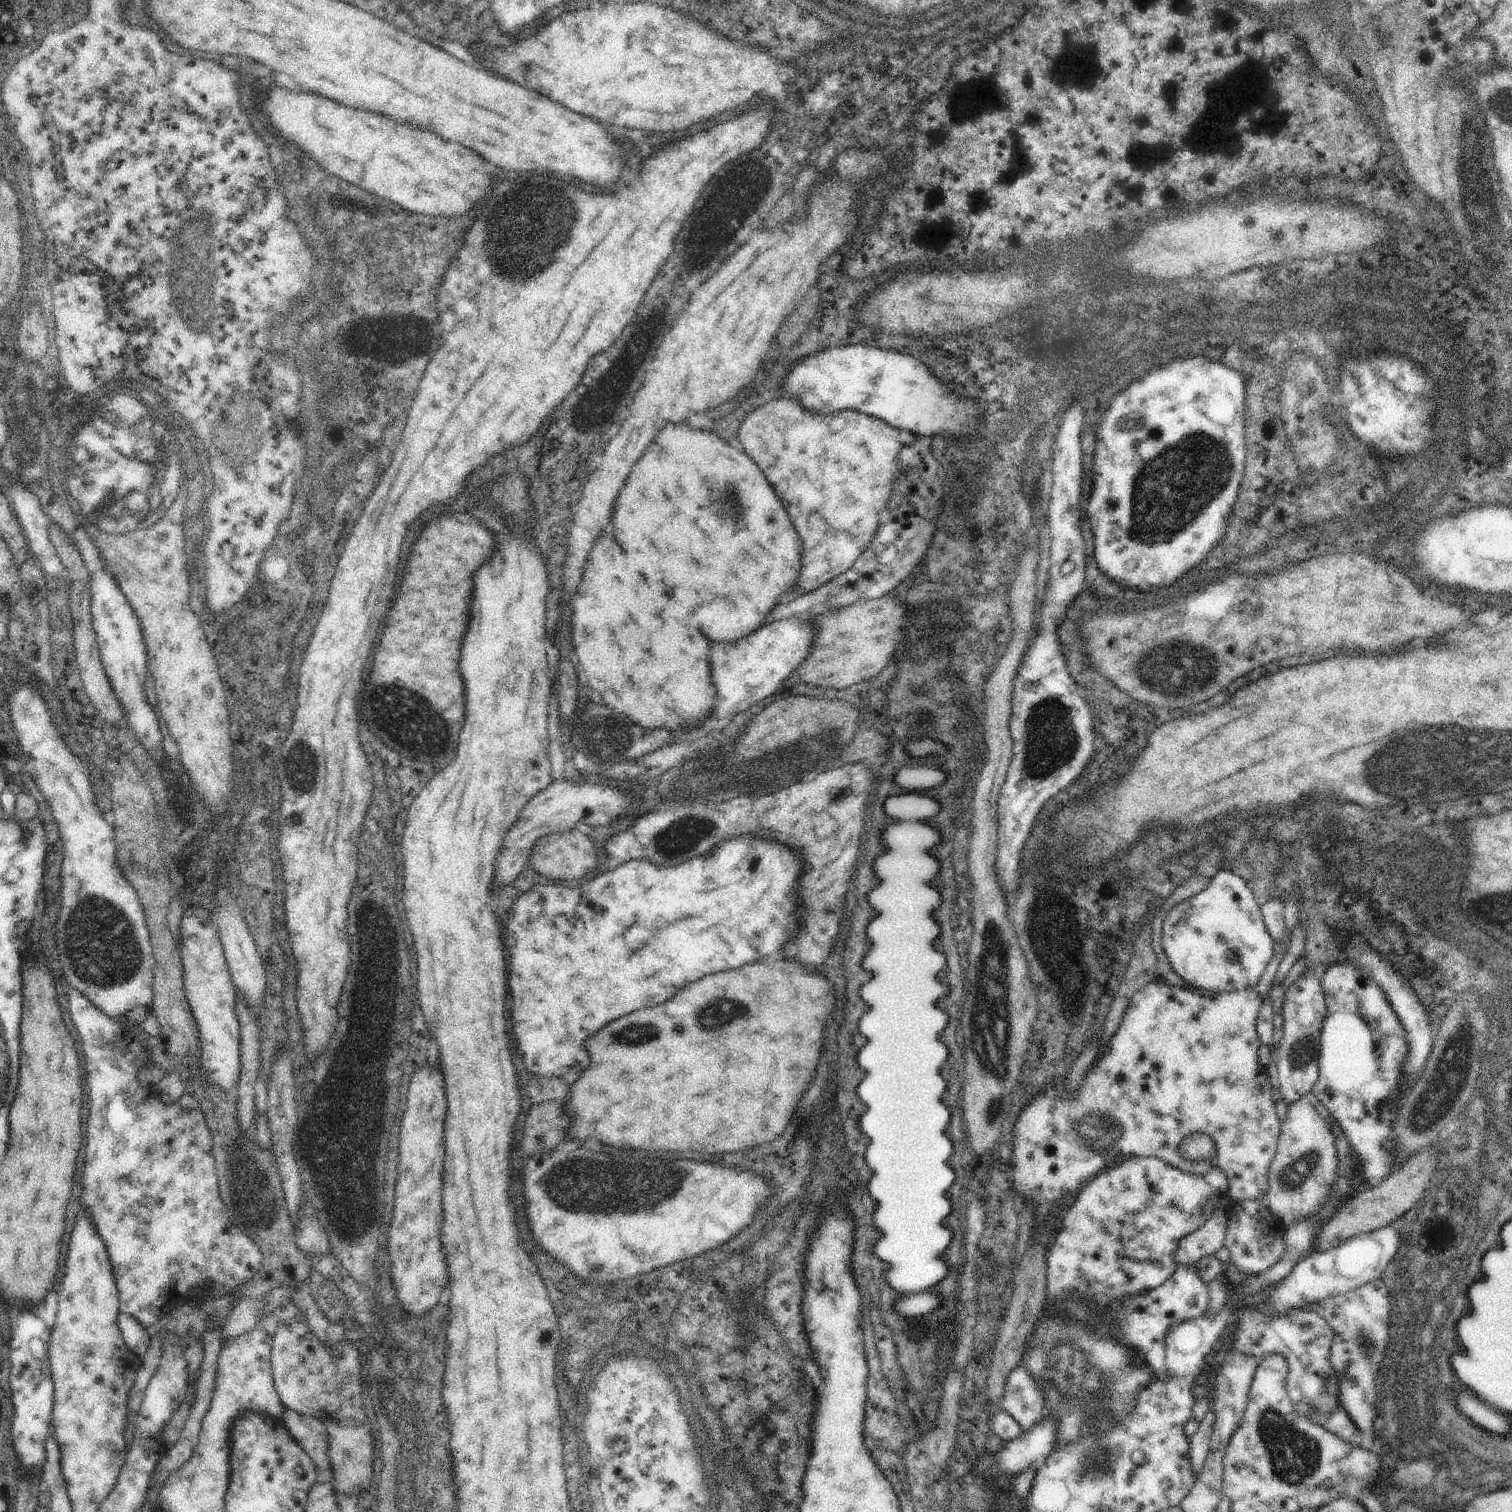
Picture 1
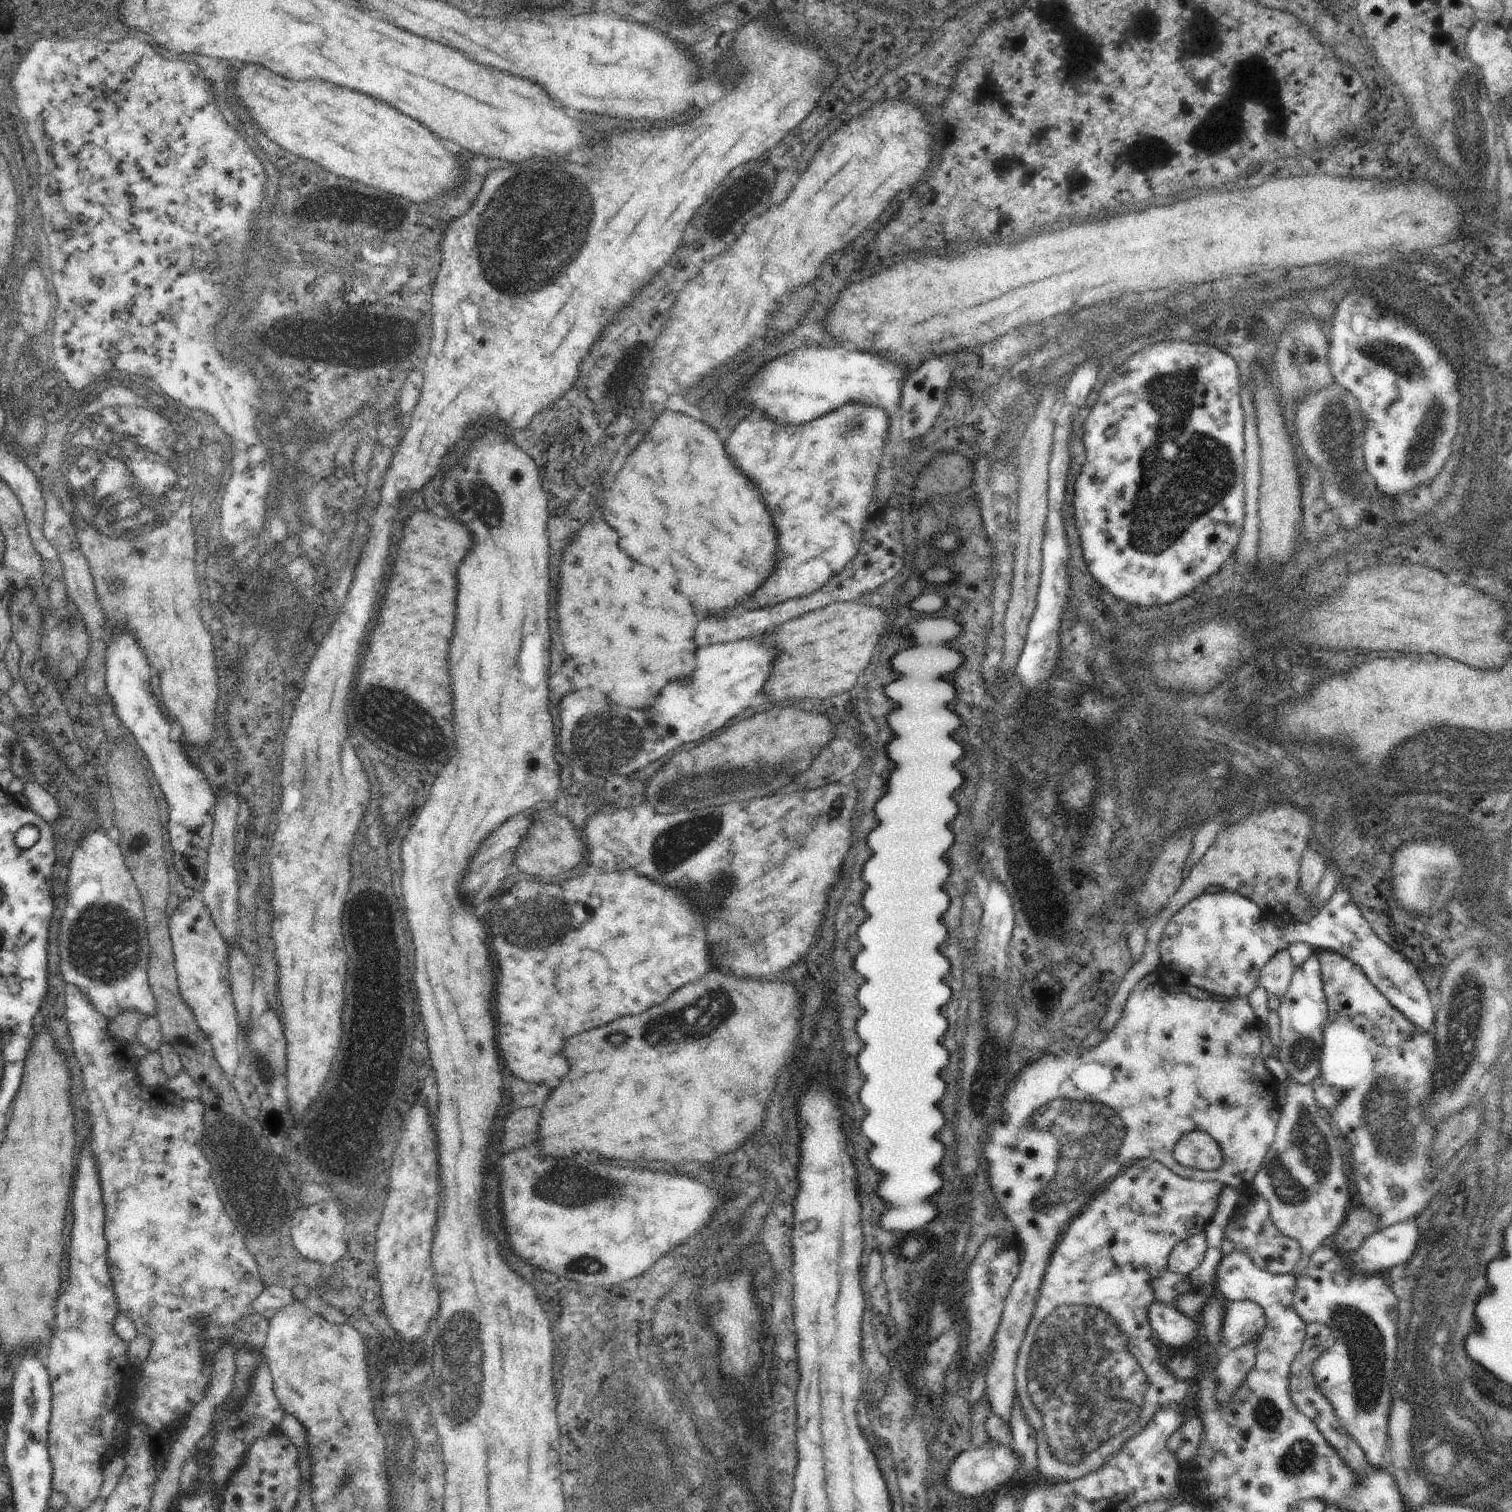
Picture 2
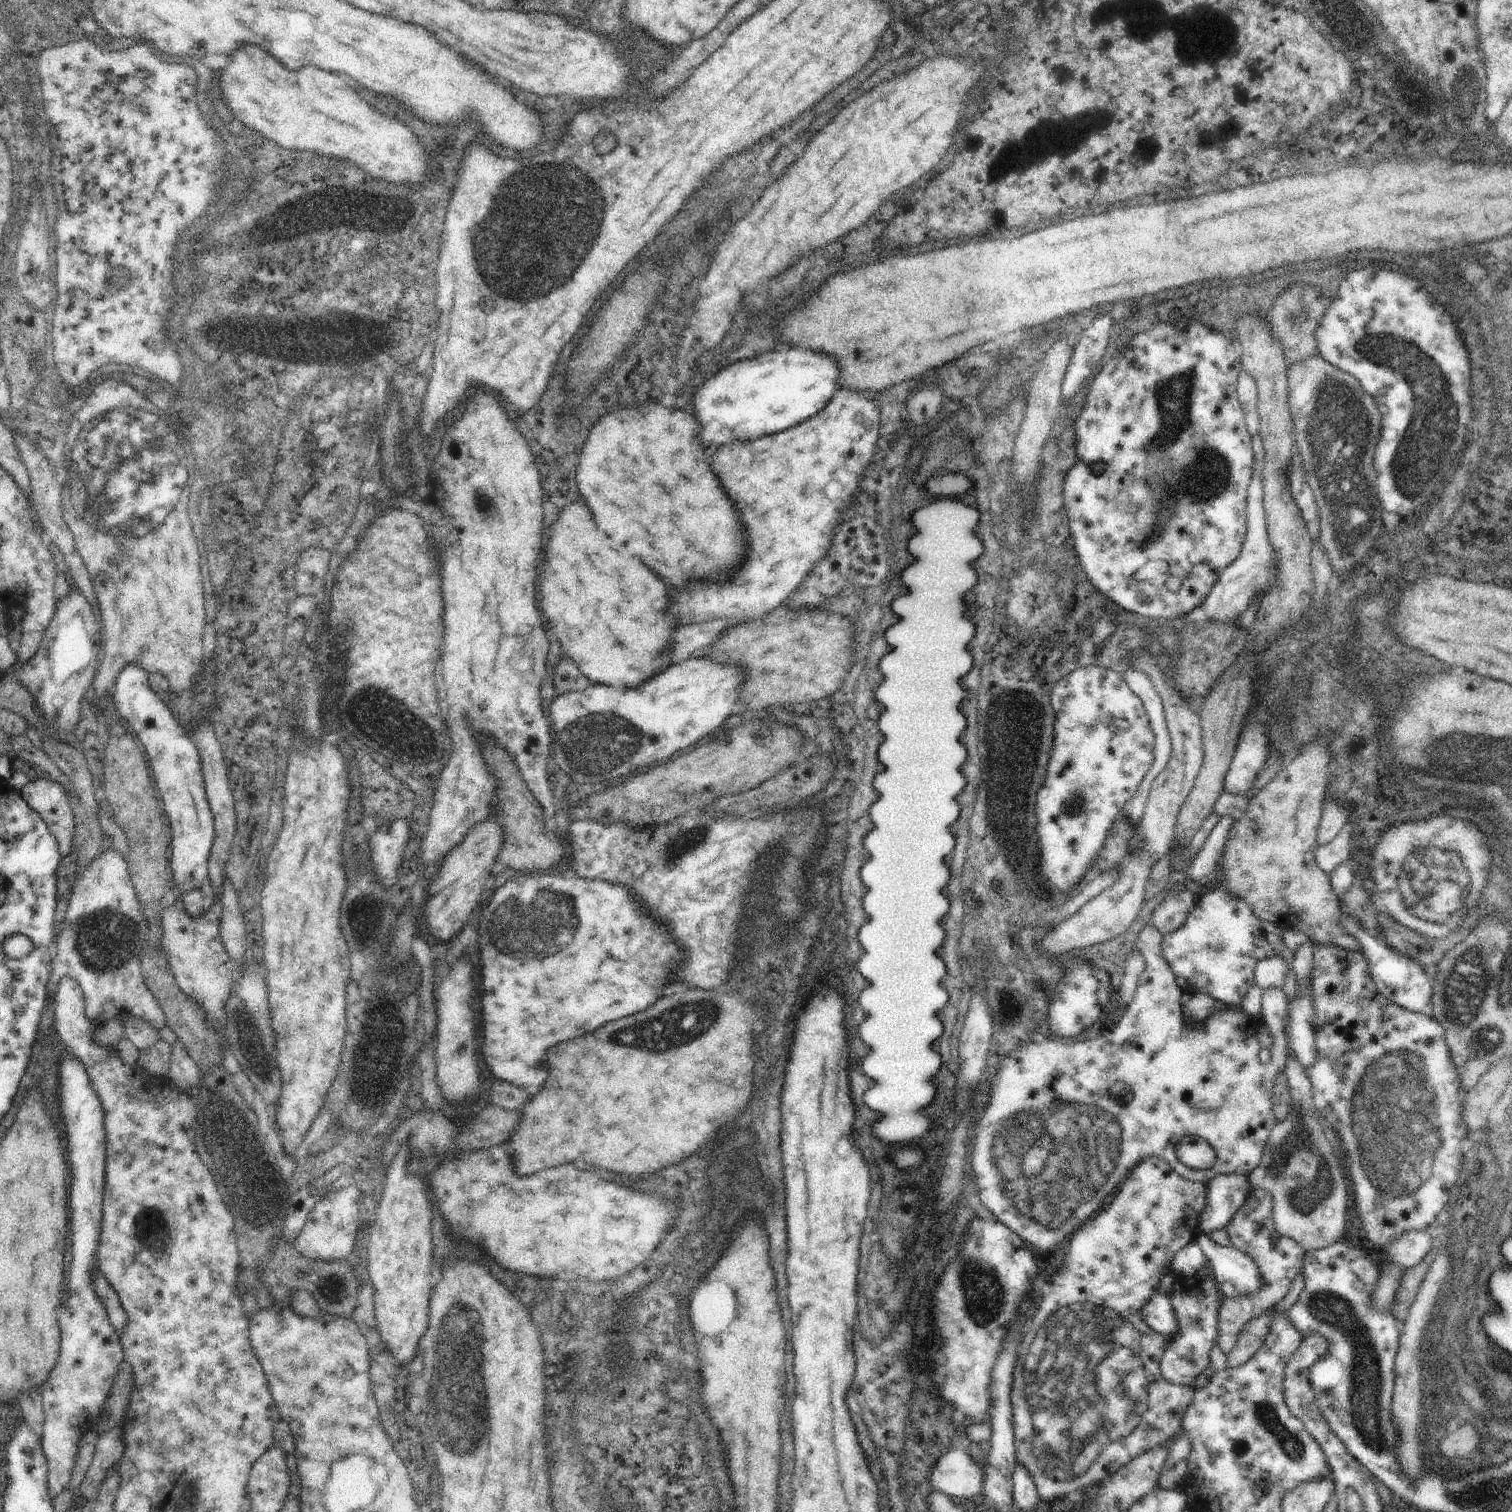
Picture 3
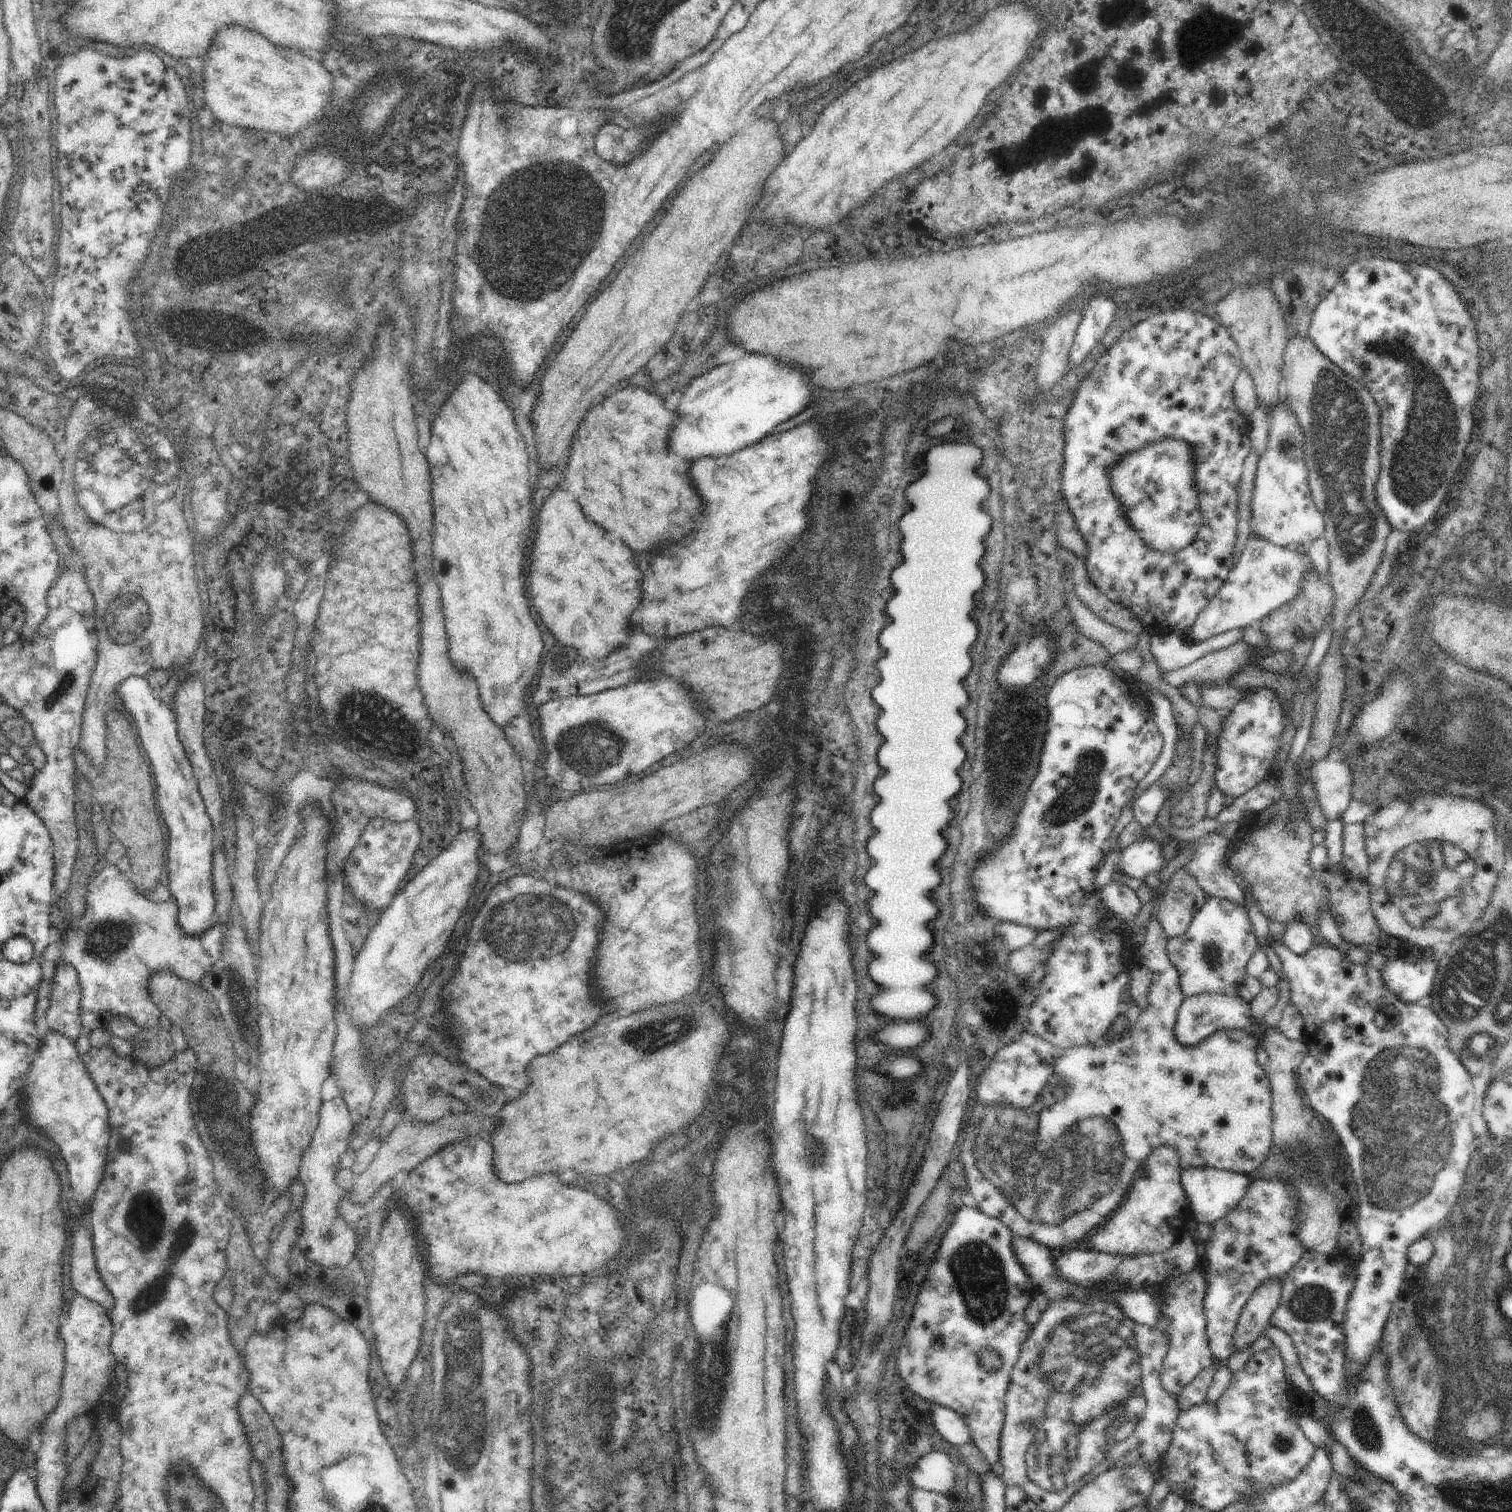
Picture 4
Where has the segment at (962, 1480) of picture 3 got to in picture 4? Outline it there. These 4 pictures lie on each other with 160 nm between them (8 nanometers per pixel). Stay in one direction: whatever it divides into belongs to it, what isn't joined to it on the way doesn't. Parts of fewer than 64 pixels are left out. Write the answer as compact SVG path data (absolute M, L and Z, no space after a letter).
M929 1452L909 1470L909 1484L914 1489L926 1489L949 1496L954 1493L956 1477L962 1470L963 1467L956 1467L945 1453Z

